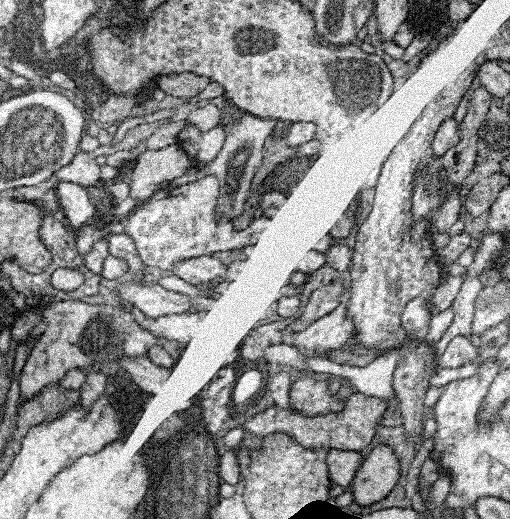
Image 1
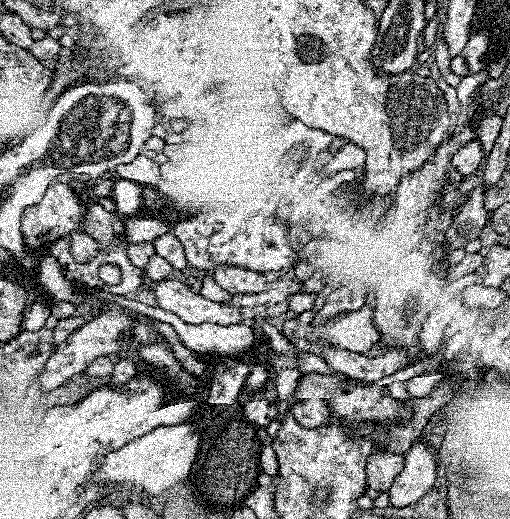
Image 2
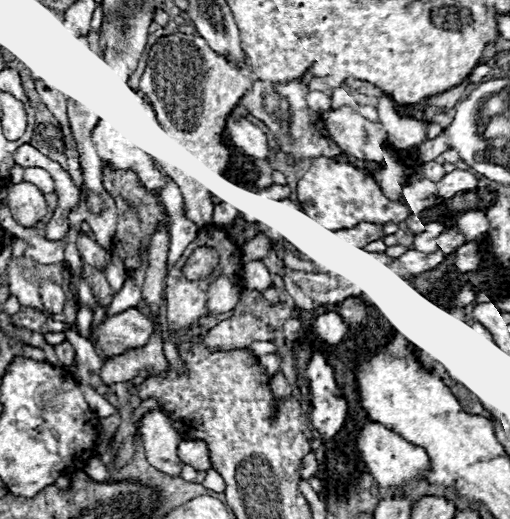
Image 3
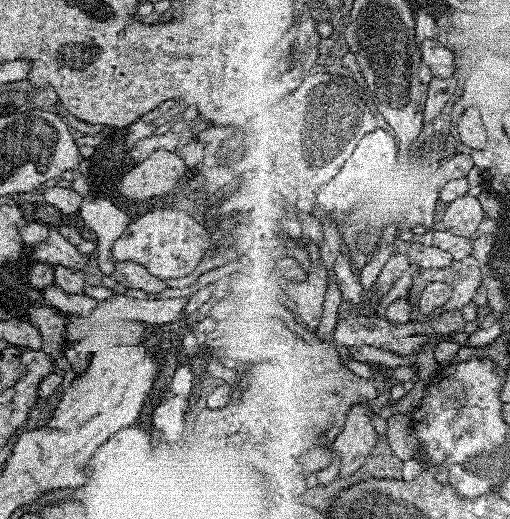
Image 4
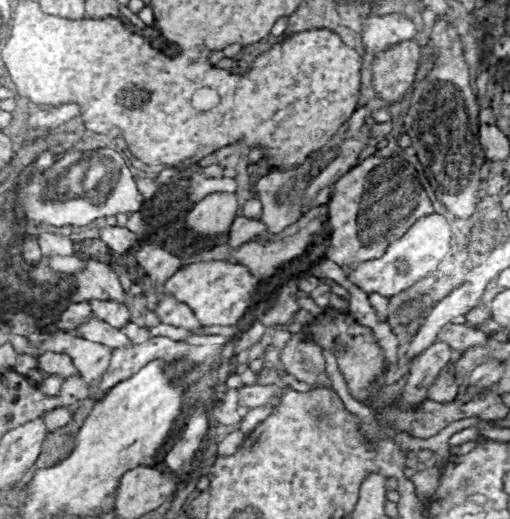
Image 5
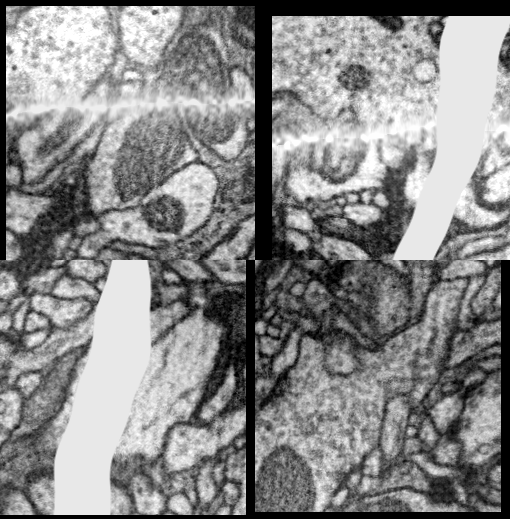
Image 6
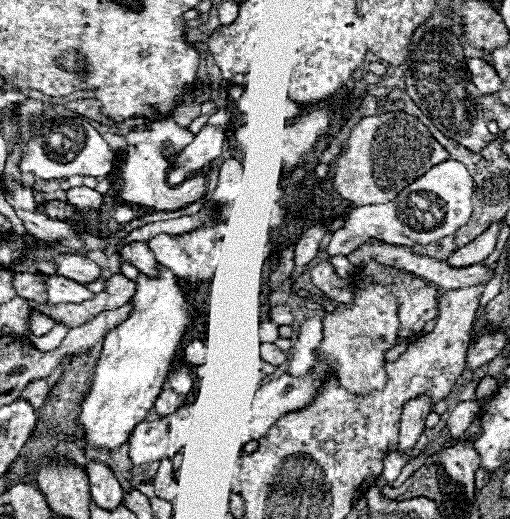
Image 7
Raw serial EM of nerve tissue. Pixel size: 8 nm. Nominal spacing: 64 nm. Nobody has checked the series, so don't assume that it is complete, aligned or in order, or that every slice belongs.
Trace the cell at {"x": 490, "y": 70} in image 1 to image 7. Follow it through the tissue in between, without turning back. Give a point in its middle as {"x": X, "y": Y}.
{"x": 484, "y": 76}

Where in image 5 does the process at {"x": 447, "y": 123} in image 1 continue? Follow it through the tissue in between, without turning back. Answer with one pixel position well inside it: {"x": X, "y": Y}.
{"x": 409, "y": 261}

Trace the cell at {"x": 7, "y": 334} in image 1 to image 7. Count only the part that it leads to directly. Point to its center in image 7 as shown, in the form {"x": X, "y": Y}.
{"x": 14, "y": 314}

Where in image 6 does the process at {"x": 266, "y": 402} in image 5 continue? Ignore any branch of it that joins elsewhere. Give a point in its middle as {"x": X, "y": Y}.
{"x": 268, "y": 345}

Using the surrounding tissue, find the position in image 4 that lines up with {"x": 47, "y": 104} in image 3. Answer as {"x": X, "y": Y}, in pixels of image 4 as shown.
{"x": 441, "y": 110}

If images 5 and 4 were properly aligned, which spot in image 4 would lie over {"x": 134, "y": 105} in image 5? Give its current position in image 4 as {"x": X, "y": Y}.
{"x": 71, "y": 66}

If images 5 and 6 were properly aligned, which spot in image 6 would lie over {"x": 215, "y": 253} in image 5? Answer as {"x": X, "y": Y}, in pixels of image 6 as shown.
{"x": 503, "y": 228}

